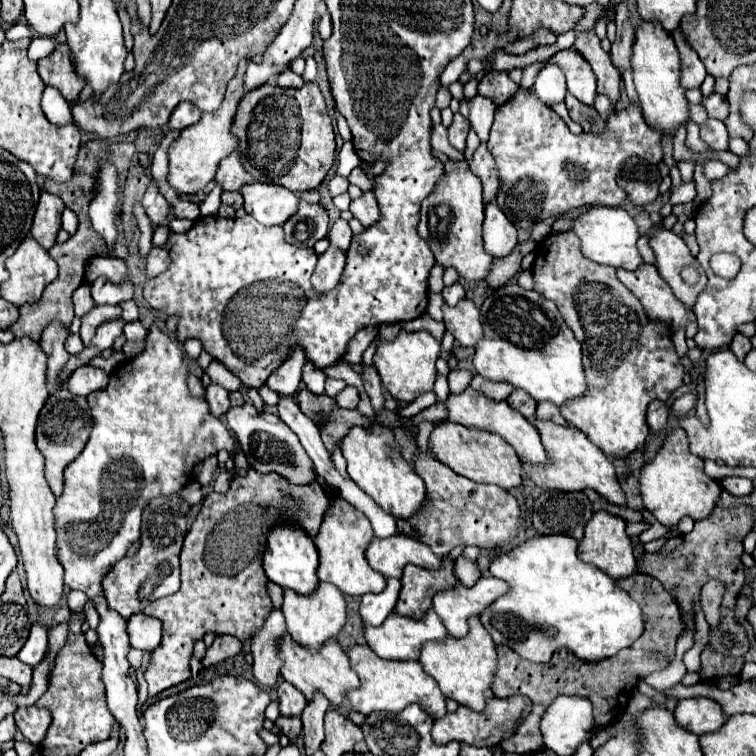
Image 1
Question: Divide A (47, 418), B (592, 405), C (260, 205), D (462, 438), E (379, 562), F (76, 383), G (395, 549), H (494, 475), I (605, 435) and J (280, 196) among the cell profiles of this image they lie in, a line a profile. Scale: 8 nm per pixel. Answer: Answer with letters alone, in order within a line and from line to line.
A
B I
C J
D H
E G
F

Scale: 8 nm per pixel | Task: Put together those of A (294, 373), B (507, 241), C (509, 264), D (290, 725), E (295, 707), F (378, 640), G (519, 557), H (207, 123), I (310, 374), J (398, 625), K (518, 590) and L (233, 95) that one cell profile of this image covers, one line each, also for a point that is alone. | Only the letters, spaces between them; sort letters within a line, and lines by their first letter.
A
B
C
D
E
F J
G K
H L
I

